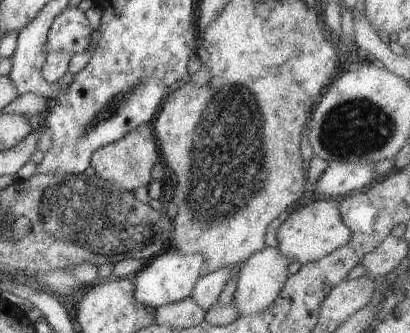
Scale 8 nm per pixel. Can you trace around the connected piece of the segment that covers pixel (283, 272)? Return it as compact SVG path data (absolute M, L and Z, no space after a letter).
M266 247L263 251L257 252L252 255L241 267L241 270L237 272L239 274L239 280L237 282L237 290L235 291L234 298L237 300L237 310L239 315L244 314L258 314L267 310L267 306L271 306L272 303L279 296L283 284L290 276L288 267L292 261L283 256L279 252L279 248Z

